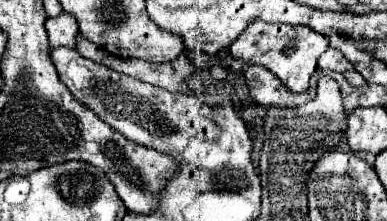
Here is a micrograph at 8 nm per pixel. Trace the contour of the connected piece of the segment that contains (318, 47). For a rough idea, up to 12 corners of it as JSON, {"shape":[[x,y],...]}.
{"shape":[[252,20],[230,46],[306,92],[328,38],[308,26]]}

